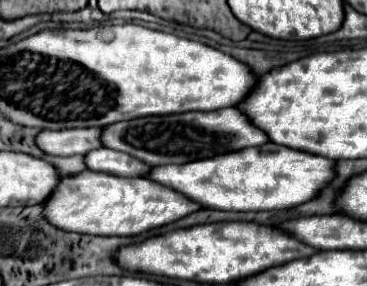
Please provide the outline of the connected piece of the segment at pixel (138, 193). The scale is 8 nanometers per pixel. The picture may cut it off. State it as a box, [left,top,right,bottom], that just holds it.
[41,170,201,236]

